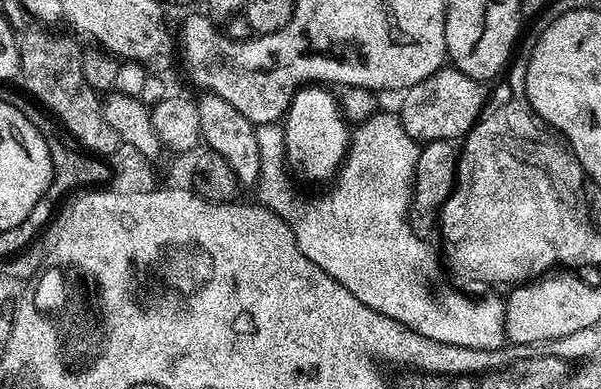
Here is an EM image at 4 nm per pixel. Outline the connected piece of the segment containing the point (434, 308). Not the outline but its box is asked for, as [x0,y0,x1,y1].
[255,112,505,350]

